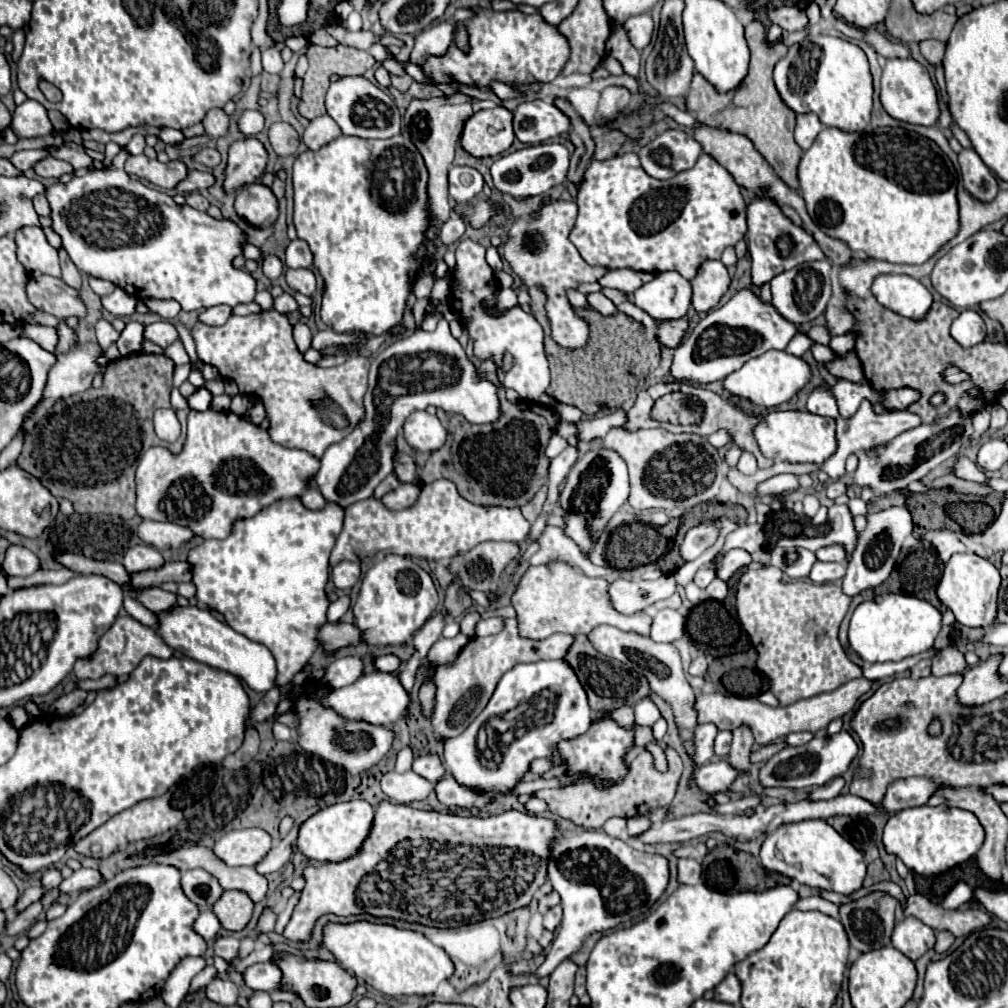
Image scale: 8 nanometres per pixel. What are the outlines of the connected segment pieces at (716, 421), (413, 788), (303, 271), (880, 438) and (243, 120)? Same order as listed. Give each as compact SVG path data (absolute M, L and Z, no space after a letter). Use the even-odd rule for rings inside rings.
M684 384L682 388L688 396L698 396L704 402L704 420L702 424L696 424L696 426L678 426L678 424L668 424L668 422L658 422L662 428L670 432L694 432L700 436L710 436L716 430L726 428L734 436L736 446L752 452L758 458L760 468L768 468L774 464L774 460L758 452L758 442L754 440L754 418L742 416L738 408L734 408L732 404L728 404L722 396L714 392L708 392L704 388L696 388L690 384Z
M408 770L404 774L386 772L382 776L382 792L398 804L410 804L414 800L426 800L426 796L434 790L434 784L416 772Z
M288 268L286 282L292 290L302 292L306 296L310 296L316 290L316 278L314 278L312 270L308 270L308 268L300 268L300 270L290 270Z
M868 400L862 401L858 412L854 414L854 418L850 420L842 420L838 418L836 420L836 432L838 432L838 448L834 452L834 456L830 456L830 460L824 460L818 468L824 470L832 480L840 480L844 476L844 462L846 458L852 454L852 452L860 452L860 450L866 450L870 448L872 444L882 444L882 442L888 442L892 440L894 436L898 436L900 432L904 430L910 430L914 426L920 426L920 418L912 412L888 412L888 414L874 414L872 410L872 404Z
M246 110L242 112L242 116L238 118L238 130L244 136L256 136L262 128L264 128L264 116L256 110Z

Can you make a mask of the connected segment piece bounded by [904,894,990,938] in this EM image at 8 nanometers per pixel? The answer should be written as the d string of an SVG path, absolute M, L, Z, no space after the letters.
M922 894L908 898L904 914L916 916L936 932L950 932L958 938L964 938L990 922L990 916L984 910L944 910L940 904L930 902Z

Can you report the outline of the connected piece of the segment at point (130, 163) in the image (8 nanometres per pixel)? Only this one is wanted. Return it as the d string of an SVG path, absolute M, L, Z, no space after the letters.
M144 154L130 156L126 160L126 172L136 174L140 178L146 178L148 182L160 186L160 188L174 188L180 180L186 178L188 170L182 160L162 164L158 160L150 160Z

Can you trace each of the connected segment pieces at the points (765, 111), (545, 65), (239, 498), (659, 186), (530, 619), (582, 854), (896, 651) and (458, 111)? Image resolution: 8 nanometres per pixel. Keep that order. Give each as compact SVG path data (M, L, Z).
M752 20L746 26L746 40L752 52L750 58L750 70L746 80L736 88L726 94L718 94L710 82L706 82L700 74L694 72L690 94L686 96L686 108L696 114L700 124L730 130L730 132L740 132L748 136L756 150L768 160L768 164L774 168L774 172L792 188L798 190L798 164L802 158L802 148L798 148L794 140L794 124L796 124L796 114L782 102L778 96L778 90L772 80L772 70L776 62L788 52L788 48L782 42L770 44L766 40L766 30L758 20Z
M474 8L476 16L466 20L470 34L470 52L460 52L454 44L448 48L448 54L442 58L428 58L422 66L424 74L436 82L450 82L450 78L488 90L492 80L506 84L512 82L552 82L564 68L570 48L566 38L550 24L542 20L540 14L522 14L522 12L494 12Z
M192 410L188 416L188 436L184 450L174 456L166 448L150 448L136 470L136 512L146 520L158 522L174 522L184 528L190 528L196 536L206 538L226 538L230 534L230 526L238 518L250 518L260 508L274 504L282 498L302 496L312 484L318 472L320 458L312 456L306 450L284 448L274 444L268 432L260 430L250 420L236 416L232 412L196 412Z
M620 154L608 160L592 160L578 186L578 222L570 234L588 264L616 268L632 268L642 272L676 270L686 280L696 276L696 270L706 260L720 260L726 246L734 246L746 234L746 202L740 186L730 172L712 156L702 154L694 168L676 174L670 180L656 180L644 172L636 154Z
M562 562L530 566L512 596L512 606L518 612L520 636L532 640L544 640L556 632L564 632L570 636L590 634L600 624L610 624L624 632L648 636L652 624L652 618L644 610L636 612L634 616L622 616L620 612L614 612L608 594L608 582L604 578L588 578Z
M562 830L558 838L554 838L552 842L552 860L548 864L548 880L552 882L554 890L560 894L562 898L562 910L564 910L564 918L562 918L562 928L558 932L558 936L554 938L552 946L546 952L546 960L542 962L542 966L534 972L536 978L546 978L554 972L554 968L566 960L568 956L572 956L582 944L584 940L592 934L592 932L606 932L612 928L622 928L622 926L632 926L634 920L644 918L646 912L650 910L650 906L662 896L662 892L666 890L668 884L668 860L658 856L658 854L646 854L646 852L638 852L634 850L628 842L620 840L620 838L612 838L604 832L588 832L588 830Z
M908 594L883 596L881 602L869 600L856 606L848 630L850 648L870 664L902 660L906 656L914 656L932 648L934 638L940 632L940 620L942 620L940 612L932 604L916 596L908 596Z
M456 92L452 96L440 96L430 100L414 98L404 114L402 134L408 134L410 140L416 144L416 148L422 152L424 162L430 172L428 180L428 194L430 194L430 214L432 214L432 228L428 236L436 236L436 228L440 228L450 218L450 200L448 200L448 168L454 160L454 148L458 144L464 120L474 114L472 98Z

